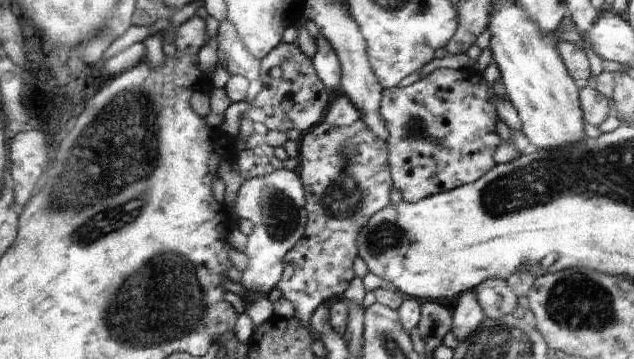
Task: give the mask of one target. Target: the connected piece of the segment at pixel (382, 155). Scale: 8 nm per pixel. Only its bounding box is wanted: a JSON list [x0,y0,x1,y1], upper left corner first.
[274,94,392,324]

